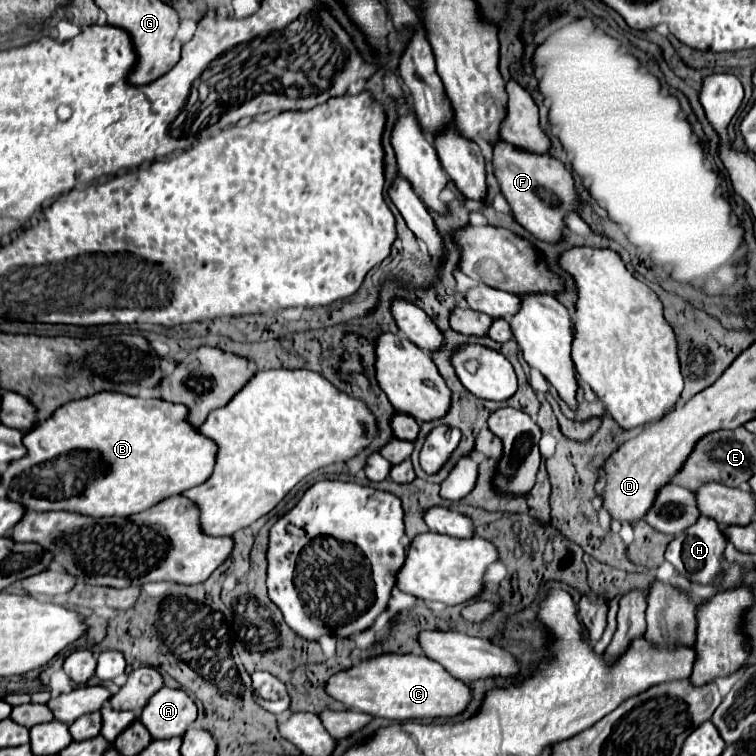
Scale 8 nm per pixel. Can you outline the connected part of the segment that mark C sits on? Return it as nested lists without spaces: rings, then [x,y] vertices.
[[[379,654],[333,674],[325,686],[327,694],[349,710],[367,712],[387,720],[449,718],[465,710],[471,692],[469,686],[453,678],[441,664],[417,654]]]

